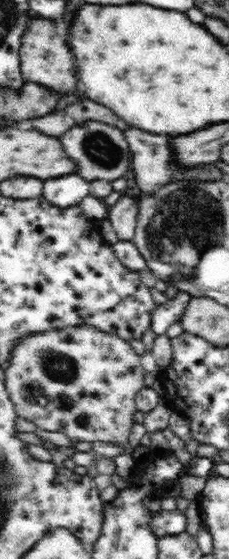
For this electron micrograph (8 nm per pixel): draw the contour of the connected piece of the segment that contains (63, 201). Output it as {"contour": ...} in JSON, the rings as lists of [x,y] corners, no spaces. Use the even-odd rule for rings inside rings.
{"contour":[[[78,175],[48,179],[43,183],[42,195],[52,205],[60,206],[60,208],[79,206],[89,195],[89,181]]]}

